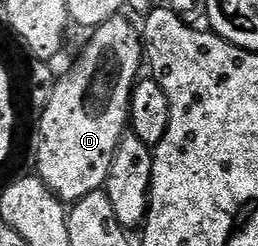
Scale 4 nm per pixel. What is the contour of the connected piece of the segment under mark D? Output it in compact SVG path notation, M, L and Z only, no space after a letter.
M125 17L109 18L90 33L91 41L79 61L58 77L58 84L42 105L39 149L35 152L37 175L67 206L106 185L119 143L129 128L131 95L140 79L145 53L140 29Z

